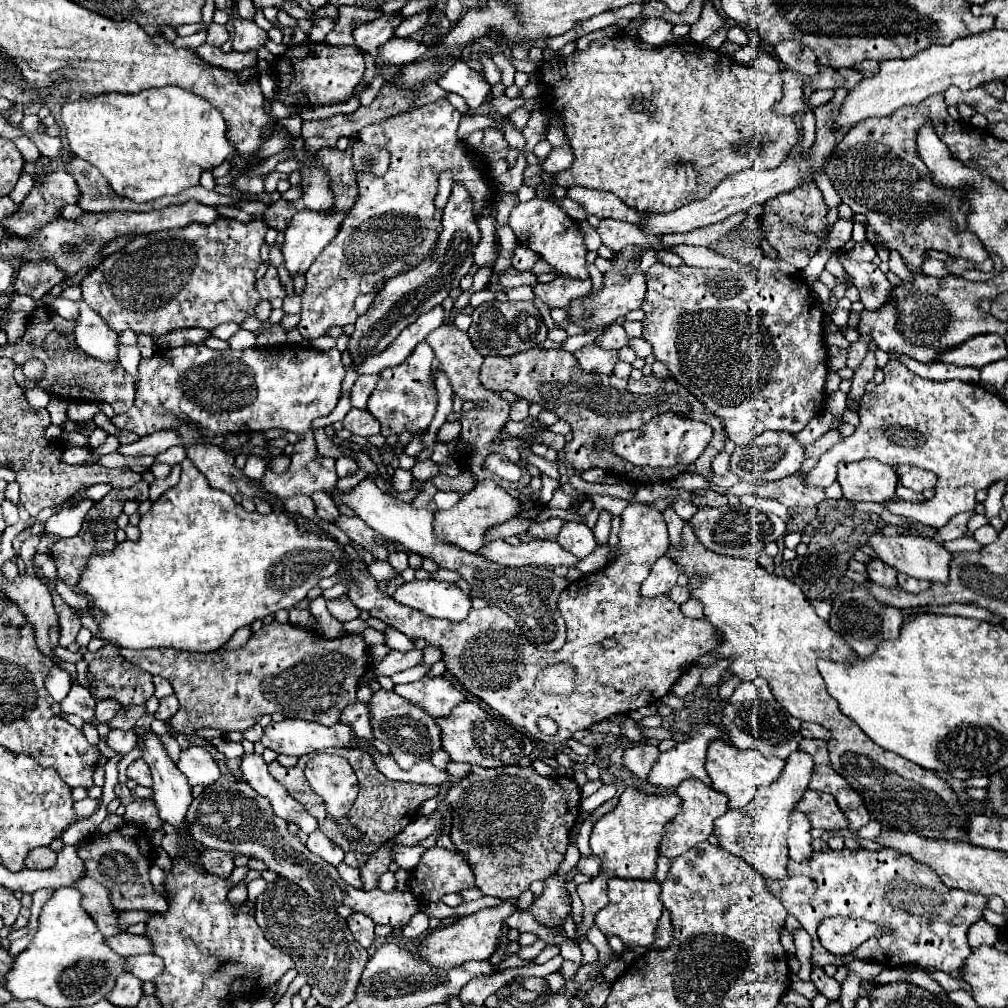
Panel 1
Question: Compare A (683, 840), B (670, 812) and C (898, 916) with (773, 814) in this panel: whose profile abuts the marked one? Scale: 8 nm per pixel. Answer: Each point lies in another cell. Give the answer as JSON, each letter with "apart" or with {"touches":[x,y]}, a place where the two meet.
{"A":{"touches":[717,817]},"B":"apart","C":{"touches":[781,880]}}

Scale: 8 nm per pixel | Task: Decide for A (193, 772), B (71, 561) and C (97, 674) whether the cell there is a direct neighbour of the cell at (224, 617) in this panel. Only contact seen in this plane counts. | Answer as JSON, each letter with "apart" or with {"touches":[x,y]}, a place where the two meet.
{"A":"apart","B":{"touches":[85,569]},"C":{"touches":[113,644]}}

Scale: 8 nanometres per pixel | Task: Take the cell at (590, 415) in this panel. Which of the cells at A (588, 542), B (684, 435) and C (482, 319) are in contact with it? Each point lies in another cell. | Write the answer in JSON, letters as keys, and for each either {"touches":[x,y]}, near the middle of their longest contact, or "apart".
{"A":"apart","B":{"touches":[650,422]},"C":{"touches":[510,354]}}

